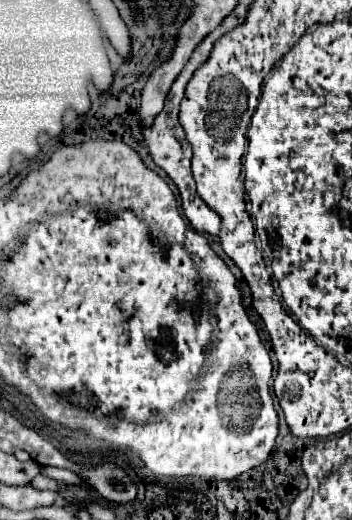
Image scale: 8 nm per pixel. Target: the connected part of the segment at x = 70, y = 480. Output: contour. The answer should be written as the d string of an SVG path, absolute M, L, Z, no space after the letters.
M42 466L40 470L44 476L50 476L54 480L60 480L64 484L72 484L72 486L78 486L80 484L80 476L70 472L70 470L60 470L60 468L48 468L48 466Z

